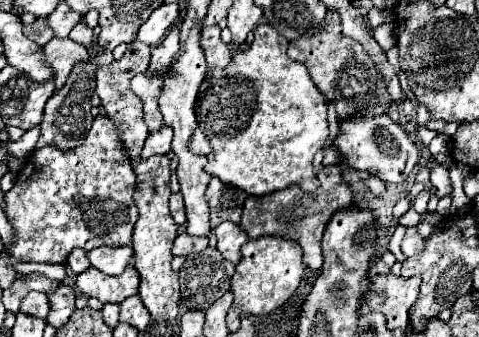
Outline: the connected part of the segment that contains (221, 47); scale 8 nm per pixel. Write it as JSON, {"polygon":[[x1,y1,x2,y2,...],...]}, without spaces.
{"polygon":[[212,25,202,31,202,47,206,53,208,67,228,67,232,53,226,43,220,39,220,27]]}

